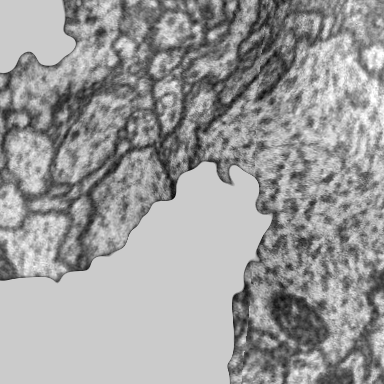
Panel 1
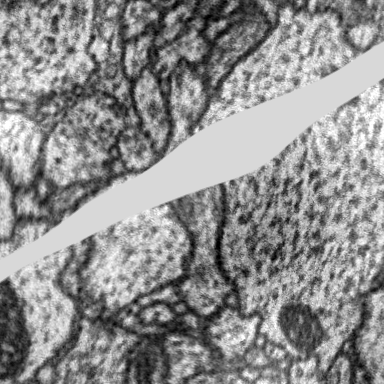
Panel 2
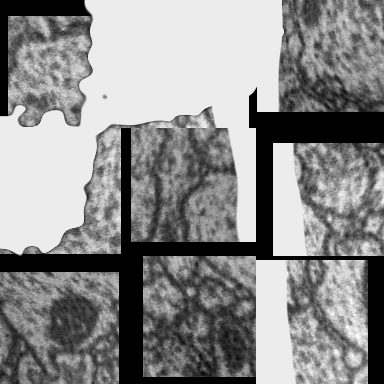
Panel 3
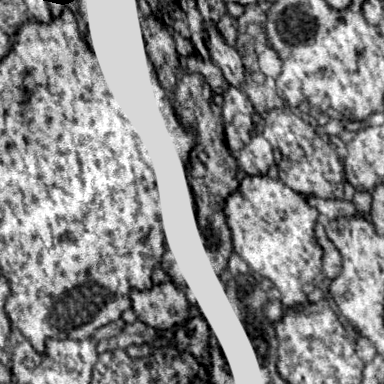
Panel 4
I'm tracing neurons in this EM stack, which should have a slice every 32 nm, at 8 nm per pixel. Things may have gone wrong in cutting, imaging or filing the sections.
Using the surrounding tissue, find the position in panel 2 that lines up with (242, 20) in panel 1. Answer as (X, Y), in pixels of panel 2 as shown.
(205, 3)

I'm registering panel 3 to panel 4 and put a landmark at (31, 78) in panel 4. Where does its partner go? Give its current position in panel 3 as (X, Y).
(41, 91)

